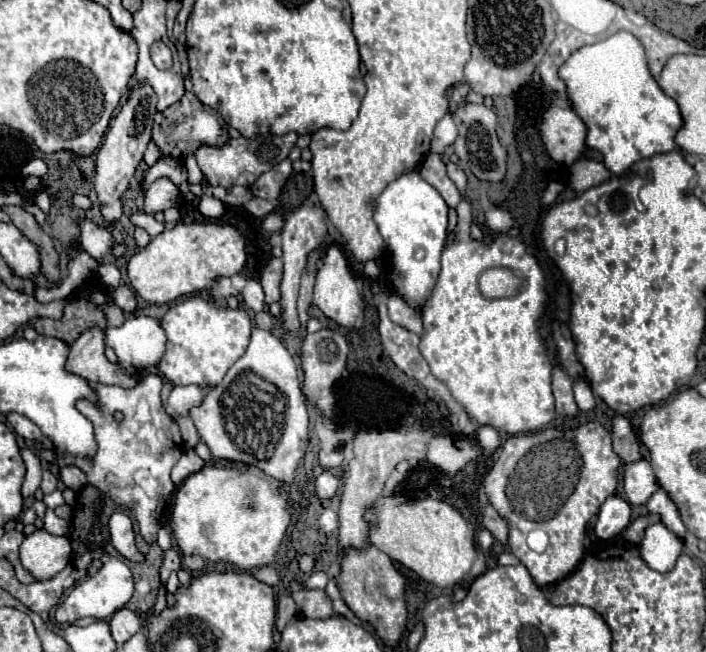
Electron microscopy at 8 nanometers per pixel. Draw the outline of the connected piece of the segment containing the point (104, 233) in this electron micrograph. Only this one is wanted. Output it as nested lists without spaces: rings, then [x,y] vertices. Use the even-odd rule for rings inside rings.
[[[80,220],[80,230],[82,230],[82,248],[92,256],[96,258],[98,262],[102,262],[110,242],[112,242],[112,234],[110,234],[110,228],[104,228],[104,226],[98,226],[94,224],[92,220]]]

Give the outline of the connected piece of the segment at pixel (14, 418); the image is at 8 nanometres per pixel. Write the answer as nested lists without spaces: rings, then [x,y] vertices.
[[[12,412],[12,414],[8,414],[8,422],[10,422],[10,426],[14,428],[14,432],[20,434],[22,438],[34,440],[34,442],[42,442],[42,440],[44,440],[40,428],[38,428],[32,420],[28,420],[26,416]]]

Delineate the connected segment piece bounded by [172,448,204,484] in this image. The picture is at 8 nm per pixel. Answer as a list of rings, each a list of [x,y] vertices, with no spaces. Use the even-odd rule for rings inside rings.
[[[192,448],[186,450],[182,454],[182,458],[178,460],[178,464],[174,466],[174,470],[172,470],[172,482],[180,484],[184,478],[188,478],[190,474],[198,472],[202,466],[204,466],[204,460]]]

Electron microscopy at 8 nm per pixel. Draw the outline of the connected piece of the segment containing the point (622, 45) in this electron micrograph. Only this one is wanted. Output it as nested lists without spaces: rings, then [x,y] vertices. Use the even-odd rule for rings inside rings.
[[[630,32],[576,50],[560,68],[560,78],[568,86],[574,112],[588,126],[586,146],[602,152],[612,174],[630,174],[636,162],[676,148],[674,136],[682,128],[678,104],[650,76],[644,48]]]

